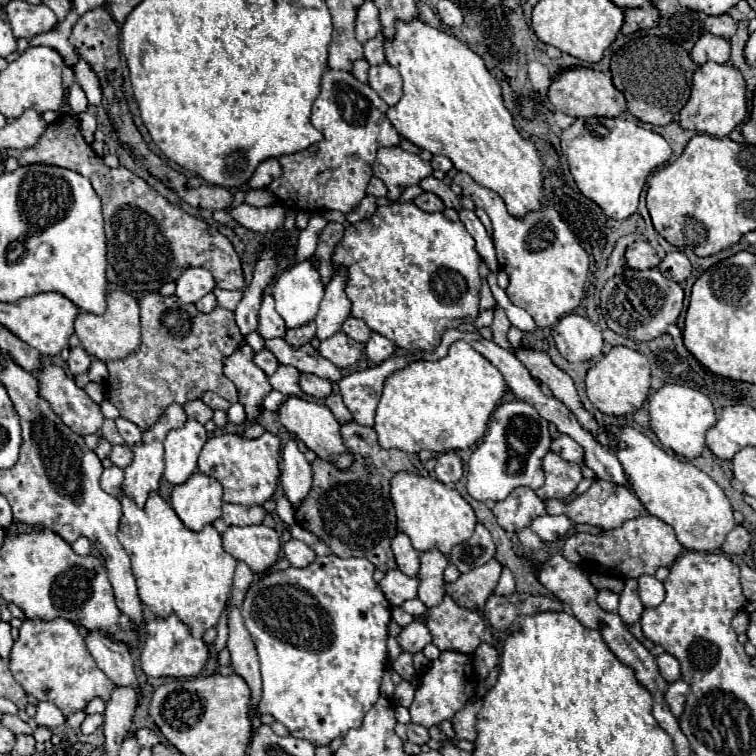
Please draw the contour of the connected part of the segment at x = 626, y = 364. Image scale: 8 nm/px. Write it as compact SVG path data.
M626 346L612 348L588 370L586 392L594 408L598 408L602 414L608 414L608 416L634 414L638 408L642 408L650 392L650 364L646 356Z

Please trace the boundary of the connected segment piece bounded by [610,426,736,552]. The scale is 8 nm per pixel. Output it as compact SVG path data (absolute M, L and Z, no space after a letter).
M610 428L614 440L622 440L628 444L628 448L612 450L620 464L624 466L630 484L634 488L634 494L644 504L644 508L670 524L676 530L678 542L688 550L698 552L714 552L720 550L726 534L736 526L732 516L732 506L726 498L726 494L720 490L720 486L702 470L688 462L680 462L678 458L666 454L662 448L658 448L650 438L646 438L642 432L634 428Z

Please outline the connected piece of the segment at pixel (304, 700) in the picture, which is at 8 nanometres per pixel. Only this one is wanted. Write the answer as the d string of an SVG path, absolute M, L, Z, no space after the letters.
M330 554L330 556L316 558L308 568L288 568L288 570L274 572L274 574L260 578L256 584L250 586L250 590L244 598L242 618L244 618L244 624L256 644L256 650L260 656L260 672L262 672L262 698L258 702L258 712L272 714L276 718L276 722L282 722L294 738L304 738L304 740L312 742L314 746L330 744L334 738L344 738L348 734L348 730L358 728L362 724L364 714L376 704L376 700L380 696L380 680L382 680L382 674L386 668L386 658L388 658L386 640L388 640L388 624L390 624L392 606L386 600L386 596L382 594L380 586L374 582L374 578L372 578L374 570L376 568L370 560L338 558L338 556Z

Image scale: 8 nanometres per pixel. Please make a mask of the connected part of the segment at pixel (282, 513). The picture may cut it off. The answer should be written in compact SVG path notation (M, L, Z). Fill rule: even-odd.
M286 496L278 498L278 508L276 508L276 514L280 516L282 522L286 524L296 524L296 518L294 518L294 508L290 506L290 502L286 500Z

